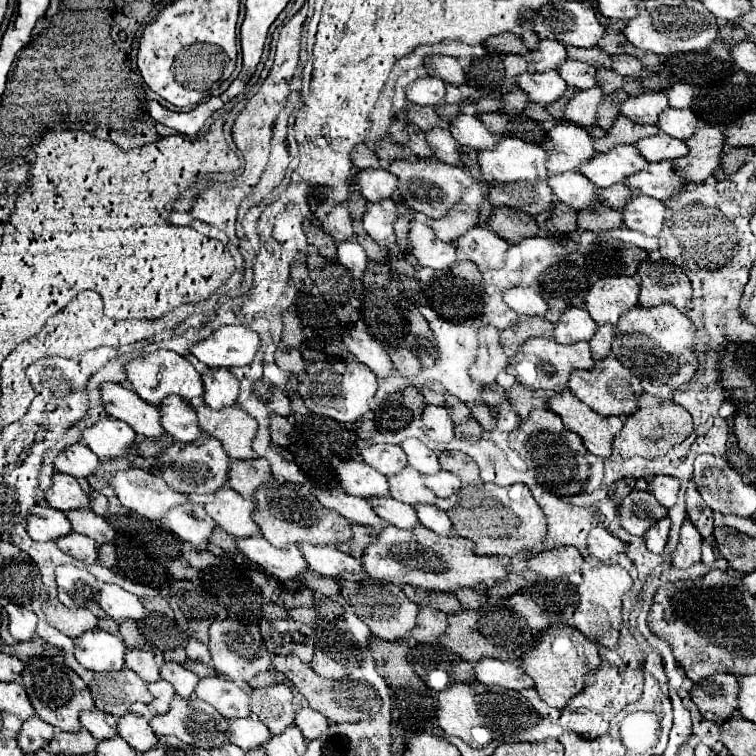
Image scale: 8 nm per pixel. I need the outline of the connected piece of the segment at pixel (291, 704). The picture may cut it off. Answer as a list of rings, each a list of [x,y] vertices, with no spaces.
[[[276,683],[266,689],[256,689],[250,695],[252,713],[274,733],[284,733],[286,727],[294,725],[296,713],[302,705],[294,699],[294,693],[288,685]]]

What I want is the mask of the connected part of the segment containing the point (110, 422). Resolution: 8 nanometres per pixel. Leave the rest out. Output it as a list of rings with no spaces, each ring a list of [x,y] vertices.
[[[102,419],[102,421],[96,423],[94,427],[82,431],[82,441],[84,441],[84,445],[88,445],[102,461],[106,461],[106,459],[116,459],[116,457],[124,455],[124,451],[136,441],[136,437],[138,437],[136,431],[134,431],[128,423],[120,423],[118,419]]]

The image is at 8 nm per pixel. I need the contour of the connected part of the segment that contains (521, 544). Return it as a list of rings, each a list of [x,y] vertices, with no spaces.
[[[494,483],[464,485],[458,495],[450,497],[446,513],[454,525],[454,531],[476,543],[478,555],[514,557],[520,553],[530,553],[534,545],[544,543],[546,537],[544,513],[528,487],[522,483],[510,487],[500,487]]]

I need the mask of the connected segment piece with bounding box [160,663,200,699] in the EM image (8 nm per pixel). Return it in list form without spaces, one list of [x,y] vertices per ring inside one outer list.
[[[164,663],[160,669],[160,675],[162,675],[162,679],[170,681],[174,685],[176,693],[184,699],[192,699],[194,689],[200,681],[198,675],[194,675],[192,671],[188,671],[186,667],[182,667],[178,663]]]

